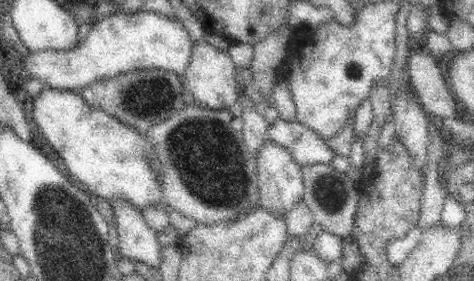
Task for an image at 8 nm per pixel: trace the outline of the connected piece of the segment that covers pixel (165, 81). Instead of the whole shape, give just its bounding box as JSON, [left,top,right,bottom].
[77,71,187,131]

